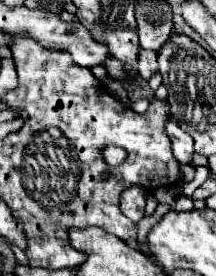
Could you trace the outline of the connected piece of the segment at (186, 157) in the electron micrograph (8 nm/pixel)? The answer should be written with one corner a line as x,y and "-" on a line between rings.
174,119
170,121
170,127
168,127
168,137
172,141
172,149
174,149
174,157
178,159
178,163
182,165
192,165
192,155
194,155
194,149
192,149
192,137
182,131

